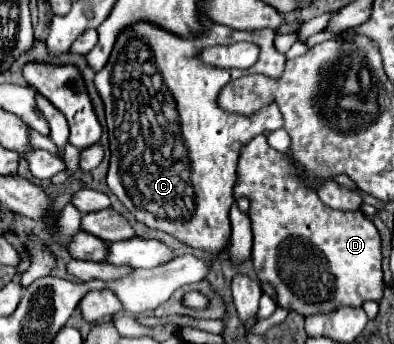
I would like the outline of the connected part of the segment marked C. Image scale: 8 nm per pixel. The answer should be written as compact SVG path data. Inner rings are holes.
M200 17L206 33L196 39L180 39L172 33L158 29L156 25L142 23L130 27L120 35L116 47L104 67L96 73L94 87L104 103L108 141L110 141L110 167L106 183L110 191L124 203L124 207L144 225L160 229L178 241L208 251L212 255L222 253L228 247L230 239L230 207L234 205L234 187L238 183L238 157L240 149L257 135L266 135L270 131L282 129L284 119L276 105L260 109L256 115L242 117L220 111L216 97L220 89L236 77L242 77L244 71L222 71L208 67L196 59L198 51L208 45L228 45L236 41L250 41L260 47L260 57L254 67L246 73L264 73L268 77L280 77L284 71L286 57L274 47L274 31L256 29L256 31L236 31L224 25L214 25L208 19Z

